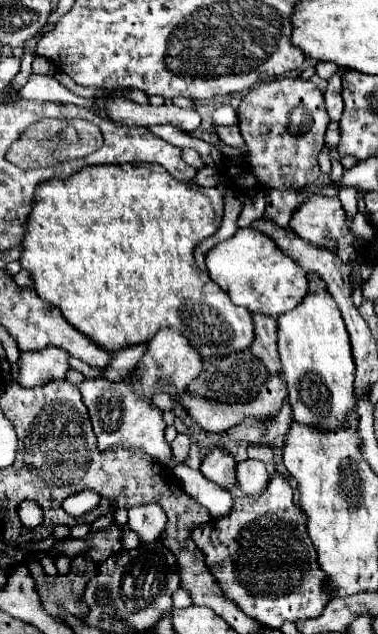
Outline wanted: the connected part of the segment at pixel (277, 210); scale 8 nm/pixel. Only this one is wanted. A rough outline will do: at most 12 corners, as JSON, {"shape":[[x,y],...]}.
{"shape":[[299,191],[267,193],[265,215],[287,227],[303,203]]}

